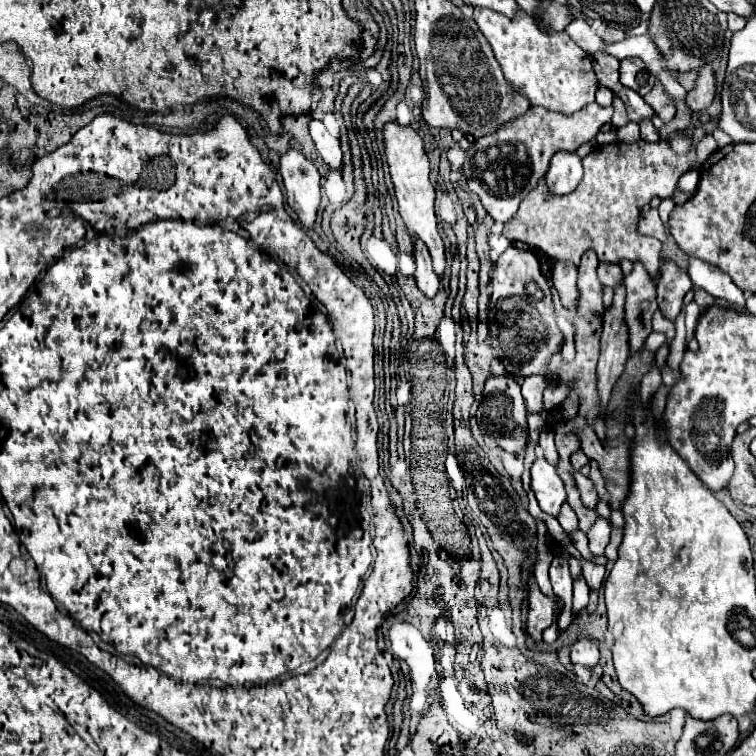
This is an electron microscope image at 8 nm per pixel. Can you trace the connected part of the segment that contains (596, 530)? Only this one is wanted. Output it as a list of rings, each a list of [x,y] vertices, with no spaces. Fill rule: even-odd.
[[[597,518],[595,524],[589,528],[587,536],[589,536],[589,548],[594,555],[602,555],[605,550],[605,546],[609,544],[609,532],[611,532],[611,526],[603,520],[603,518]]]

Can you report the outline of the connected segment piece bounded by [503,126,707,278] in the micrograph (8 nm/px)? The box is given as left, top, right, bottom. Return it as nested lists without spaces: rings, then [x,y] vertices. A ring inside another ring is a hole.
[[[703,126],[693,128],[691,150],[687,154],[673,152],[669,140],[659,140],[657,144],[637,140],[633,144],[613,142],[597,146],[601,148],[601,152],[593,150],[582,159],[583,180],[571,194],[551,194],[545,178],[541,178],[537,186],[521,200],[515,216],[505,222],[503,236],[513,242],[525,242],[531,248],[545,252],[553,260],[569,260],[575,266],[579,266],[585,250],[595,250],[601,262],[641,262],[647,274],[655,278],[661,264],[659,256],[663,244],[639,232],[641,210],[655,196],[659,196],[661,200],[673,198],[679,176],[697,166],[695,148],[705,134],[707,130]]]

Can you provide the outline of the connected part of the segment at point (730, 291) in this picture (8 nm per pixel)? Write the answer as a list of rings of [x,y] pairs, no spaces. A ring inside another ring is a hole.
[[[691,258],[687,274],[691,276],[693,286],[707,290],[711,296],[715,296],[719,300],[727,300],[735,306],[745,306],[743,292],[733,284],[729,274],[725,274],[717,266],[713,266],[709,262],[701,262],[697,258]]]

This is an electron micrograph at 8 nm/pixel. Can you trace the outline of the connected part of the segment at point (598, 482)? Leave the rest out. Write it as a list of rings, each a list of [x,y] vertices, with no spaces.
[[[591,460],[589,462],[589,466],[591,466],[591,478],[593,478],[593,482],[595,482],[595,486],[597,486],[597,490],[601,490],[601,498],[607,494],[607,490],[605,490],[605,480],[603,480],[603,476],[601,476],[601,470],[599,470],[599,464],[595,462],[595,460]]]

